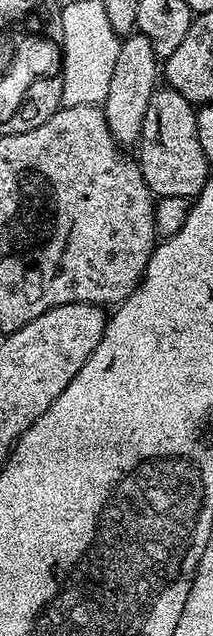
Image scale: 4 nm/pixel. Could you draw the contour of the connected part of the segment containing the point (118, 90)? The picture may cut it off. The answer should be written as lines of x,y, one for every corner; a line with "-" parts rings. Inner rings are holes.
130,34
121,41
119,54
115,58
115,71
111,73
111,86
103,105
107,126
122,146
136,145
141,138
143,118
147,114
147,102
159,86
159,58
151,50
151,42
139,34

